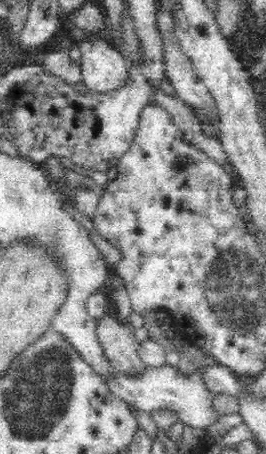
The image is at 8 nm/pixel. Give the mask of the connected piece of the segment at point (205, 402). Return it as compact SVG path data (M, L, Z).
M165 364L158 367L143 366L137 372L123 372L117 369L107 370L107 372L93 371L101 377L105 391L109 395L123 400L128 406L146 412L168 409L172 416L175 416L183 424L204 431L213 425L220 416L212 406L214 396L205 391L203 380L201 380L201 372L205 367L208 366L200 365L191 375L185 375L177 368Z

